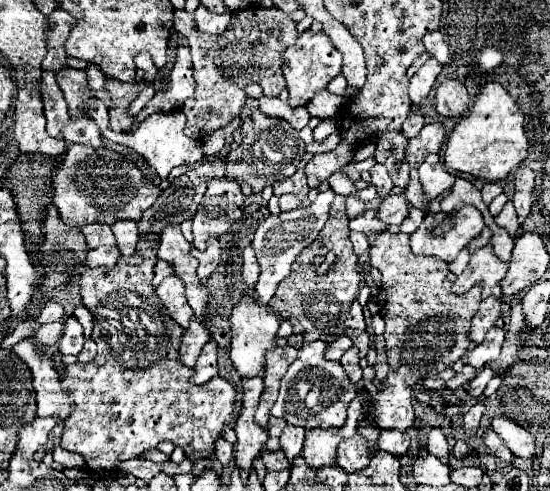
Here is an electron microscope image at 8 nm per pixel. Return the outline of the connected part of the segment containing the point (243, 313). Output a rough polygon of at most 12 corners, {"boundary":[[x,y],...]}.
{"boundary":[[251,295],[233,307],[231,361],[241,377],[265,369],[279,319]]}

